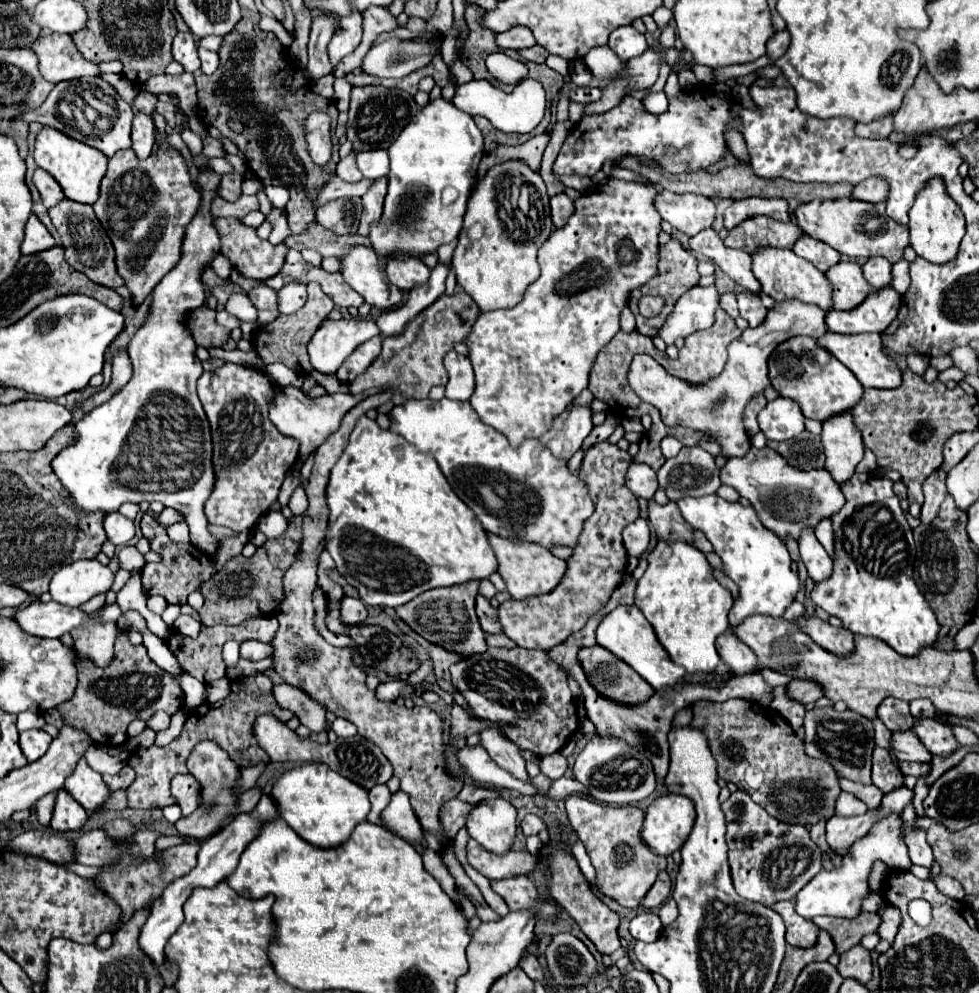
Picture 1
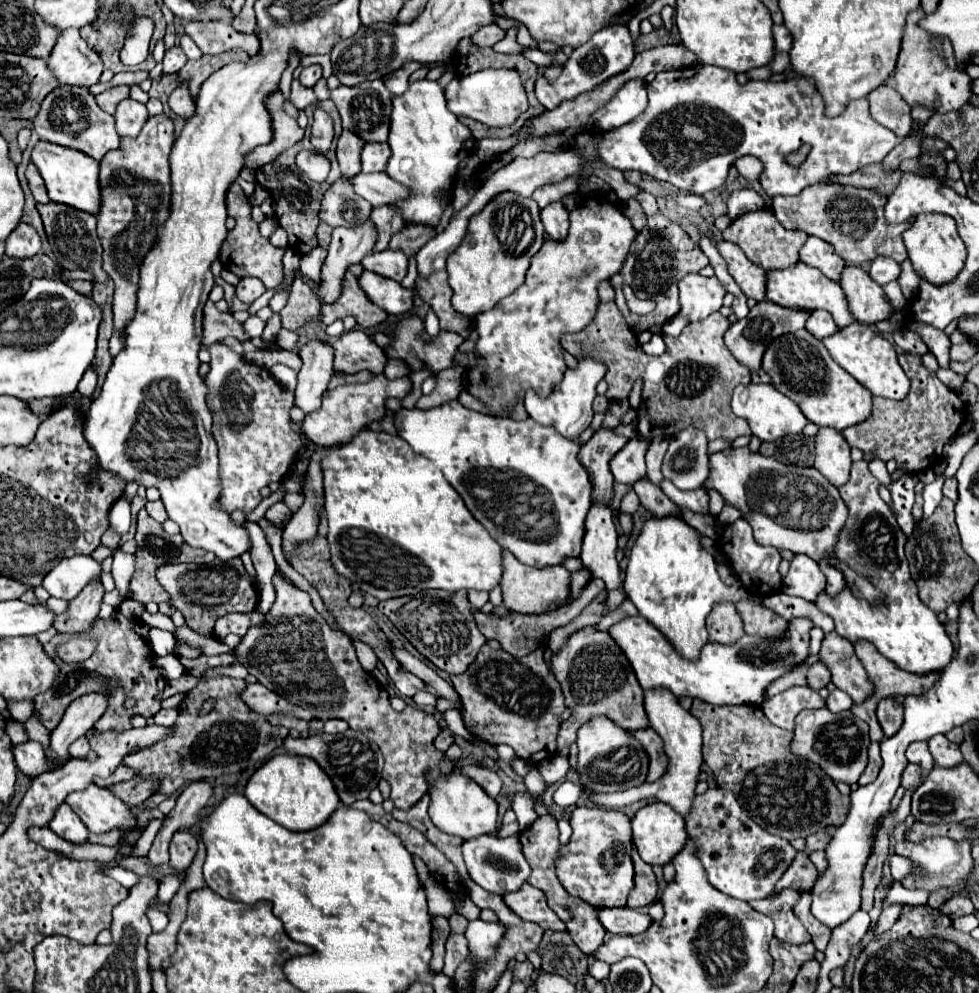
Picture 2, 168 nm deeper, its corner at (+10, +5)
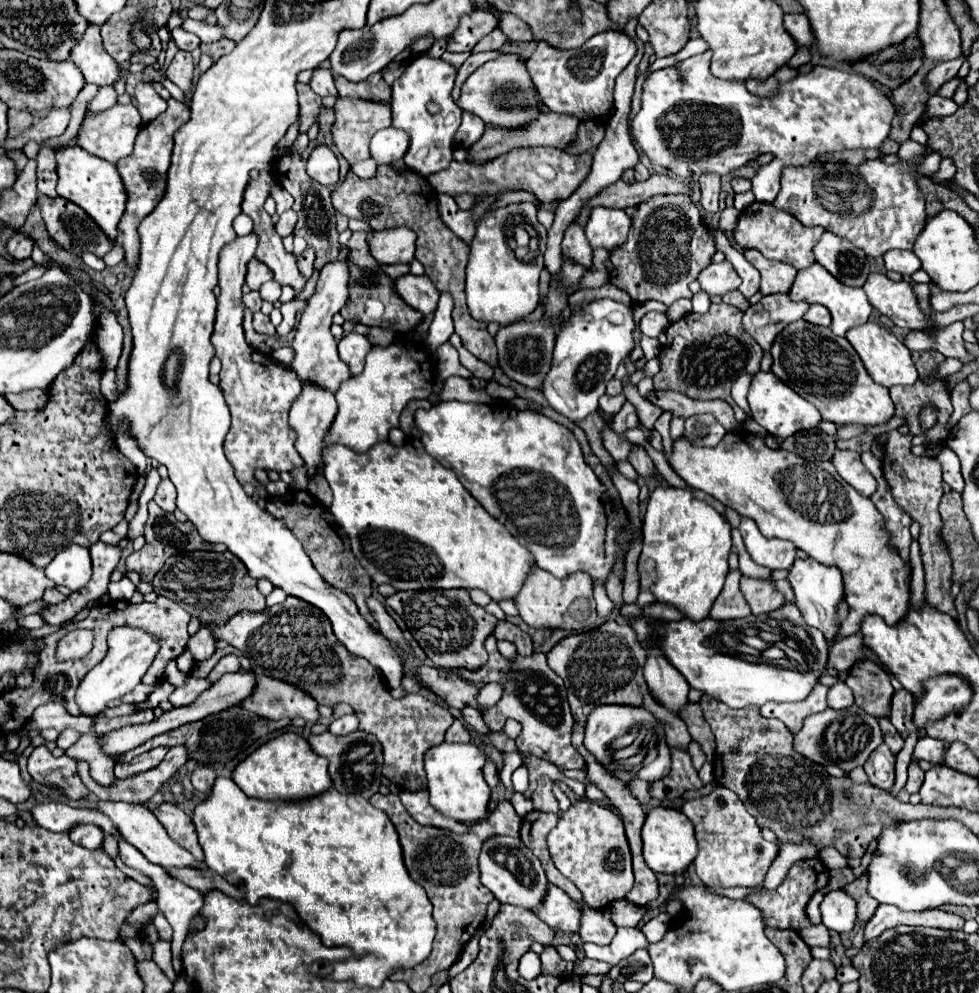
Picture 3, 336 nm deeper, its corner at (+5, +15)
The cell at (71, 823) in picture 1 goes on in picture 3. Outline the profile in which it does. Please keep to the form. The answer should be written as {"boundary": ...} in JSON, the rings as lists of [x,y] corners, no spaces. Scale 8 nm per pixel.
{"boundary":[[[91,824],[73,828],[73,830],[69,832],[69,836],[71,836],[71,840],[73,840],[75,844],[79,844],[79,846],[83,846],[83,848],[87,848],[87,850],[97,850],[97,848],[101,848],[101,846],[103,846],[103,838],[105,838],[105,834],[103,834],[99,828],[91,826]]]}

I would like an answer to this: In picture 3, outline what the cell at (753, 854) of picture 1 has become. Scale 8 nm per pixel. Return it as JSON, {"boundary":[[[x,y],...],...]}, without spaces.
{"boundary":[[[717,786],[709,796],[689,800],[683,806],[683,814],[693,822],[699,842],[699,856],[695,858],[697,876],[705,886],[747,886],[753,888],[763,882],[769,866],[777,858],[777,844],[763,840],[761,830],[745,810],[743,802],[729,788]]]}

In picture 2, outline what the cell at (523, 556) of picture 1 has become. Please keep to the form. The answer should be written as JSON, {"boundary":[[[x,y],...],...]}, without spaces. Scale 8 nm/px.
{"boundary":[[[502,550],[502,596],[508,610],[522,612],[522,614],[542,614],[546,610],[552,610],[562,600],[568,598],[568,580],[570,572],[564,566],[526,566],[522,564],[514,554],[508,550]]]}

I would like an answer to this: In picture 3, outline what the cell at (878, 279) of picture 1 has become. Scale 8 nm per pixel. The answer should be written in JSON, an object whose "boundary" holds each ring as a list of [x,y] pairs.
{"boundary":[[[889,250],[883,256],[883,260],[885,260],[887,270],[895,270],[895,272],[899,272],[903,276],[911,276],[917,270],[921,270],[919,258],[909,250]]]}

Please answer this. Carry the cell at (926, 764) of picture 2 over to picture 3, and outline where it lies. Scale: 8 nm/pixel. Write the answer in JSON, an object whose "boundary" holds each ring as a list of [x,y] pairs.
{"boundary":[[[923,736],[917,742],[917,748],[915,748],[917,760],[925,760],[925,762],[931,762],[931,764],[943,764],[943,756],[945,756],[945,744],[941,740]]]}

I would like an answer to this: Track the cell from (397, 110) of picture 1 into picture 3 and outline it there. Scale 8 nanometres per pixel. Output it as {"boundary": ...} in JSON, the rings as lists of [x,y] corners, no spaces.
{"boundary":[[[373,74],[365,82],[349,82],[339,76],[337,90],[339,90],[339,96],[359,96],[375,102],[389,102],[391,98],[391,86],[387,86],[381,74]]]}

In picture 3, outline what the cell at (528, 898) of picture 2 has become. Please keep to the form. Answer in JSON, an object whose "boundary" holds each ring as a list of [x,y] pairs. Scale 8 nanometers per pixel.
{"boundary":[[[549,884],[543,906],[537,910],[537,916],[549,924],[555,932],[579,932],[581,924],[581,904],[575,904],[561,888]]]}

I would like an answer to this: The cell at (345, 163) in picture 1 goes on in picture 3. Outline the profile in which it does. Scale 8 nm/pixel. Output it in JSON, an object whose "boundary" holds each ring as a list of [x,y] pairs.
{"boundary":[[[337,98],[335,102],[335,124],[331,128],[333,144],[341,152],[341,156],[353,164],[369,158],[369,142],[373,134],[381,128],[391,126],[391,104],[373,104],[371,100],[359,98]]]}

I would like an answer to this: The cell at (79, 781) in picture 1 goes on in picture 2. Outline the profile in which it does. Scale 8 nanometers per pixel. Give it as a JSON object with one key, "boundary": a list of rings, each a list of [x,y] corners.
{"boundary":[[[90,784],[82,792],[68,794],[66,804],[80,816],[90,832],[102,834],[112,828],[120,828],[124,834],[136,828],[136,816],[120,798],[110,794],[108,788]]]}

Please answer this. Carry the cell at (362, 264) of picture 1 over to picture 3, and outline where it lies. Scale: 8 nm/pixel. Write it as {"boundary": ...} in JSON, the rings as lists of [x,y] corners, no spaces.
{"boundary":[[[401,276],[399,280],[395,280],[395,288],[411,308],[423,314],[431,314],[437,310],[439,290],[435,288],[435,284],[431,284],[427,276]]]}

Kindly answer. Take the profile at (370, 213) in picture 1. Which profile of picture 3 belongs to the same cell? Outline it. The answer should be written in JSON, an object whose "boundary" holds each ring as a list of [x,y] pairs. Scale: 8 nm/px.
{"boundary":[[[343,250],[341,258],[337,262],[327,264],[319,272],[315,292],[313,292],[313,296],[307,298],[307,306],[303,308],[301,320],[299,320],[297,328],[295,328],[295,340],[291,344],[291,348],[295,350],[295,356],[293,356],[293,362],[289,366],[299,376],[299,380],[303,384],[305,382],[315,382],[315,386],[327,388],[333,394],[339,390],[341,382],[345,382],[351,376],[347,364],[341,362],[341,358],[337,354],[337,340],[333,338],[333,334],[329,330],[333,314],[337,314],[347,304],[347,298],[349,298],[349,290],[347,290],[349,268],[347,268],[345,252],[347,250]]]}

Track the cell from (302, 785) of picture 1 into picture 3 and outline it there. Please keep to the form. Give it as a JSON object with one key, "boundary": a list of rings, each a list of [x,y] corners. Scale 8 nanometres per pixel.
{"boundary":[[[285,732],[277,738],[271,738],[263,744],[263,748],[251,752],[247,760],[241,760],[233,770],[233,782],[247,796],[263,800],[301,800],[317,796],[331,788],[327,760],[323,756],[317,756],[311,750],[309,742],[295,732]]]}

